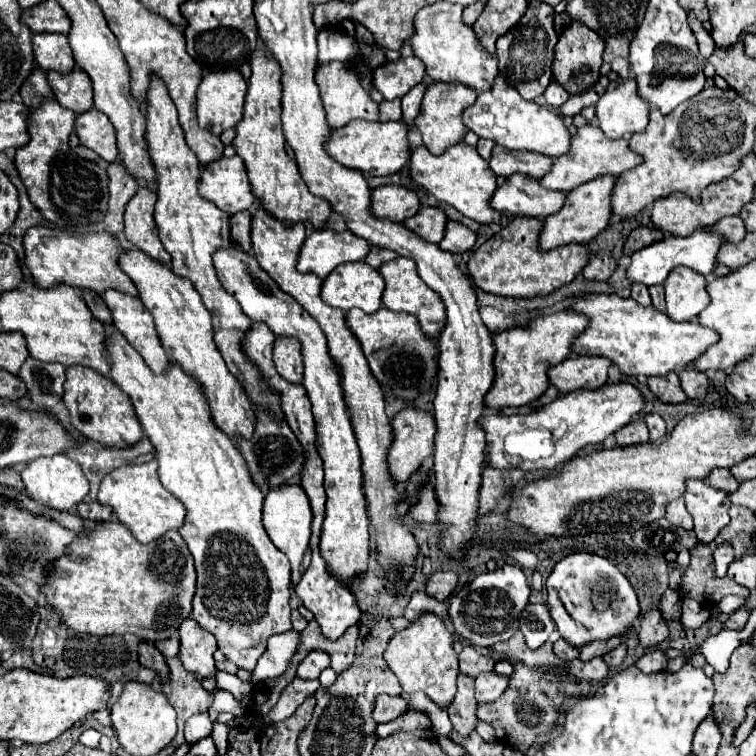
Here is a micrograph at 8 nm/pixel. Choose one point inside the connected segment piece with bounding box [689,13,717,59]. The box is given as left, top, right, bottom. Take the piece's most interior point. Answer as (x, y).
(706, 44)

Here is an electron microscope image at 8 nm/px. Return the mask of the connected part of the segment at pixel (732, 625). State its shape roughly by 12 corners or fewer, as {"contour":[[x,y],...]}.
{"contour":[[737,609],[725,629],[741,631],[749,619],[747,609]]}

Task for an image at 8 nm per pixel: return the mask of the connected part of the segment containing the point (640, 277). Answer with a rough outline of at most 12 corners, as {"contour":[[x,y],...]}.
{"contour":[[697,229],[631,255],[627,279],[663,283],[683,265],[713,273],[725,235]]}

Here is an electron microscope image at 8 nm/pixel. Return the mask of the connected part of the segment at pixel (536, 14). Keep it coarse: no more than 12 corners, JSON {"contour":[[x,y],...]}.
{"contour":[[529,1],[497,39],[499,71],[523,99],[551,81],[555,11]]}

